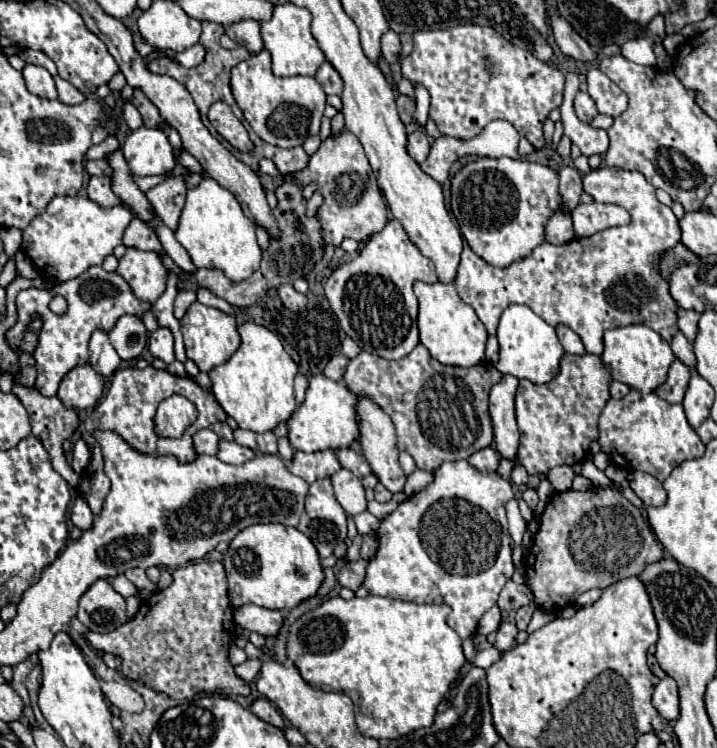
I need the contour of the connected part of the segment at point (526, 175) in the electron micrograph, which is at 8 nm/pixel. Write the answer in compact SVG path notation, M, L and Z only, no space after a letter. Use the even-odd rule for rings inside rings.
M483 157L465 165L451 181L451 209L461 227L463 237L481 259L495 267L507 267L513 261L531 255L531 251L545 241L543 229L549 217L559 209L559 205L561 197L557 193L557 173L537 163L523 163L509 157Z

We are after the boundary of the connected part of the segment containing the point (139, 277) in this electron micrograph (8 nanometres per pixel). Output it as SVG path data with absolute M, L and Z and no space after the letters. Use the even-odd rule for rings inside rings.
M129 247L119 259L117 273L131 285L135 297L155 303L155 299L165 291L167 269L161 257L153 251L139 251Z

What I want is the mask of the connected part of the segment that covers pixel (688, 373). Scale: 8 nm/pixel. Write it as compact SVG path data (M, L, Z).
M675 359L669 367L669 375L667 375L667 381L655 391L661 399L669 401L669 403L681 403L683 397L685 397L685 391L687 391L687 385L693 377L693 371L691 367L687 367L683 361Z

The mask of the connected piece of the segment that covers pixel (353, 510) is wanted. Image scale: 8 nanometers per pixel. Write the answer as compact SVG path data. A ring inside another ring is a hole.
M347 469L337 471L335 475L331 475L331 483L337 501L347 515L359 515L367 509L367 499L365 499L365 489L361 485L361 479L355 477L351 471Z

